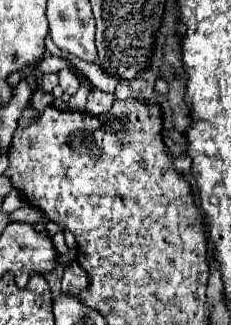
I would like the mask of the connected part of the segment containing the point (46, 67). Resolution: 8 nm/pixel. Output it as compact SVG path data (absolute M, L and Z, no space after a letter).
M45 55L45 57L39 61L39 69L41 69L43 73L57 73L57 71L61 71L63 67L73 69L73 65L65 63L65 59L61 59L61 57L53 57L53 55Z

